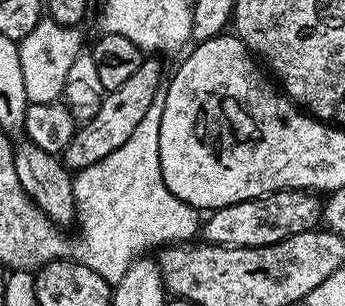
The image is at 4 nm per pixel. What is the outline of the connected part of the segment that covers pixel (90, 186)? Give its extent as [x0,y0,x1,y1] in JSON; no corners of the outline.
[72,102,203,285]

